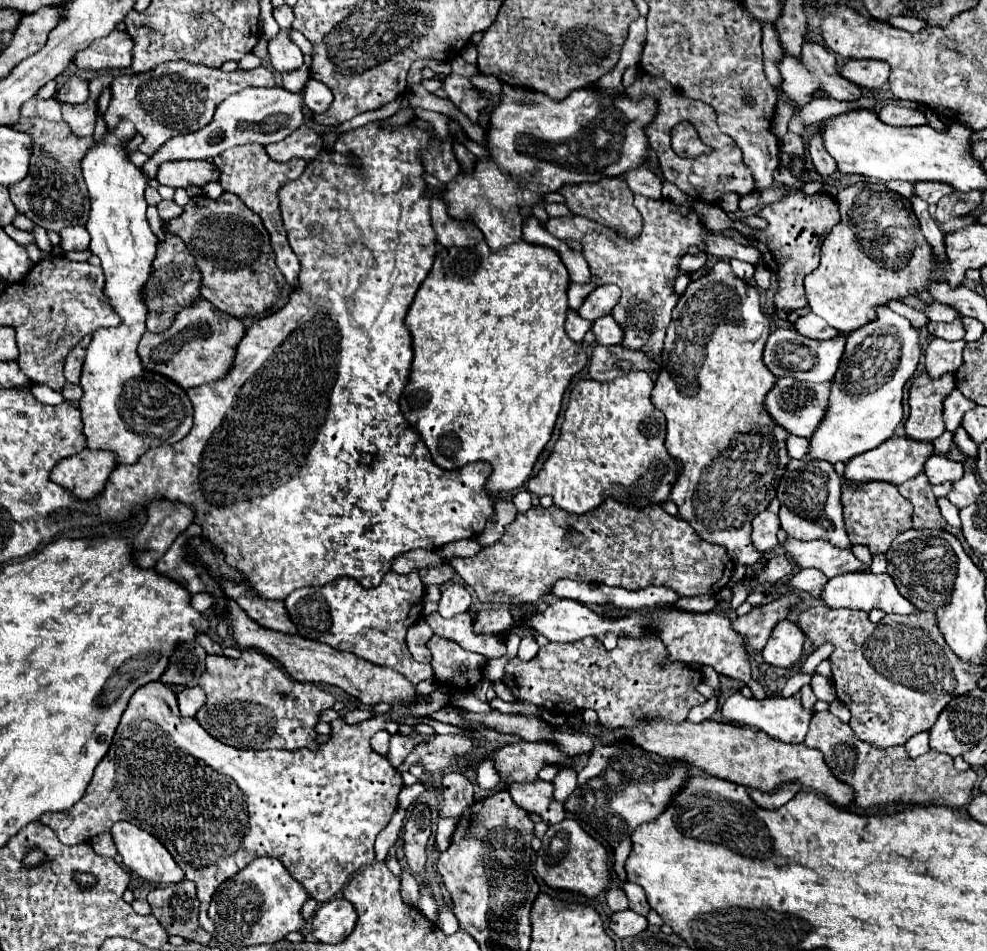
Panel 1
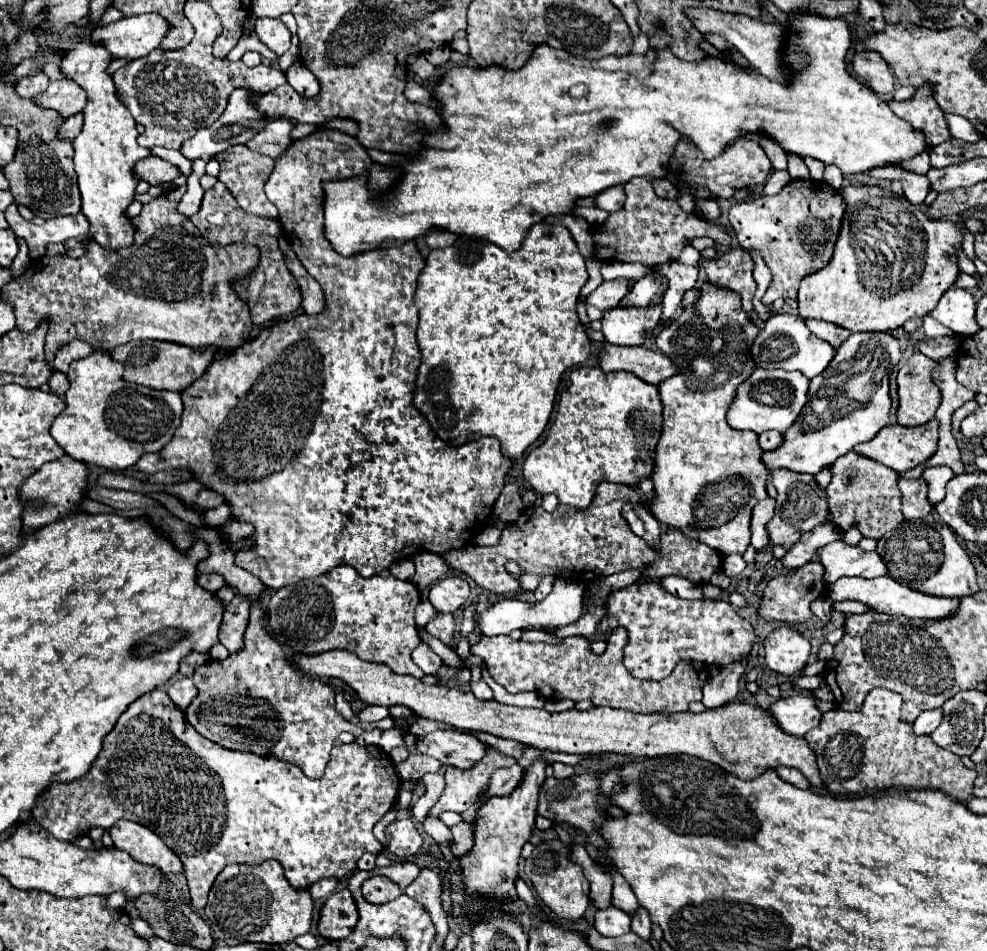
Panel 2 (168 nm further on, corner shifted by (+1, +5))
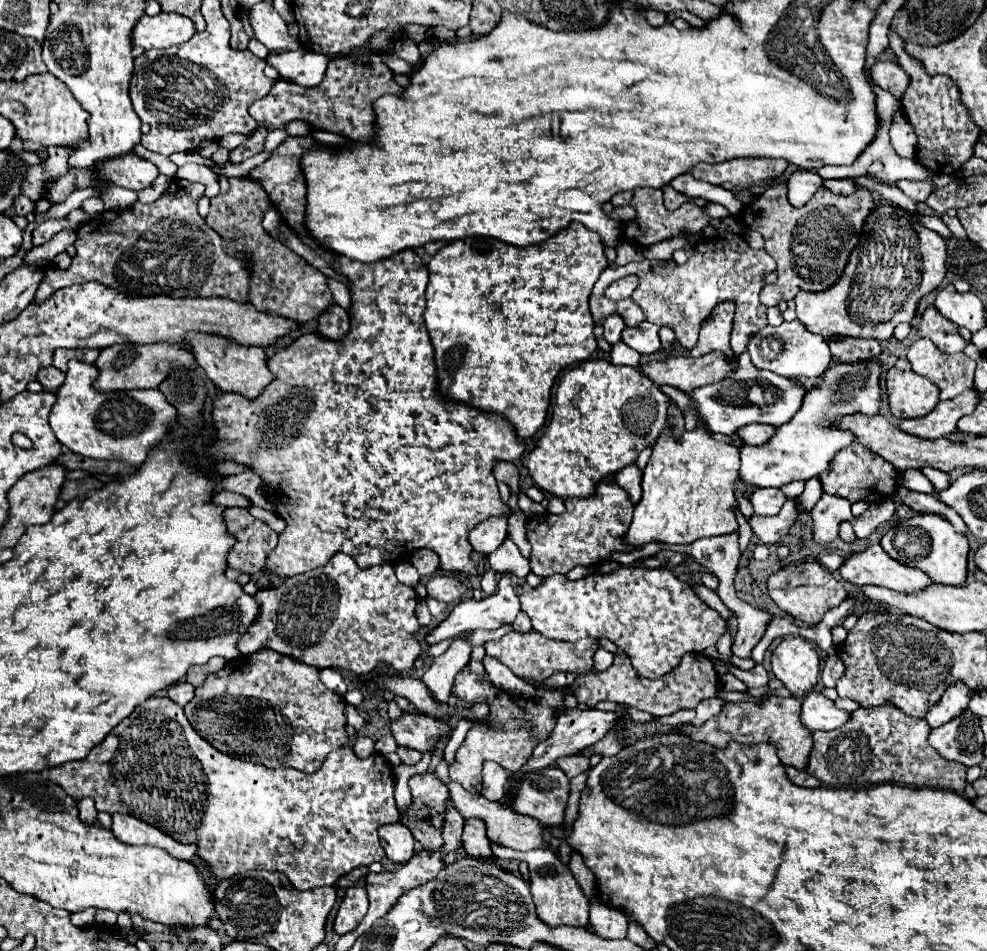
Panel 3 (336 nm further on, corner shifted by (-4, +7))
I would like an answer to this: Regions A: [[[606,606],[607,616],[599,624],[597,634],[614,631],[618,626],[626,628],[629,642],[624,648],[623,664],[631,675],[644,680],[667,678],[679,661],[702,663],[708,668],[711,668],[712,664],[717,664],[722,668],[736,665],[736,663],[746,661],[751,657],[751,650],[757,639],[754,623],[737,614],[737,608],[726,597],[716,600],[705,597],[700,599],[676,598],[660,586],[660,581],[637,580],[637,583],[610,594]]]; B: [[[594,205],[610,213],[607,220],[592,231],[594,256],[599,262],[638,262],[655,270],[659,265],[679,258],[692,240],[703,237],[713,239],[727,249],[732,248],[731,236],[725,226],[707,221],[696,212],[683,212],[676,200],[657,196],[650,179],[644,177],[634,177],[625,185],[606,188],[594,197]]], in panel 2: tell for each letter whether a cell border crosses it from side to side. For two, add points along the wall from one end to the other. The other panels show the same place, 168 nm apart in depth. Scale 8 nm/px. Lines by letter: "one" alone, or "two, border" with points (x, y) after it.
A: one
B: two, border (624, 185), (625, 199), (623, 207), (619, 211), (610, 213)

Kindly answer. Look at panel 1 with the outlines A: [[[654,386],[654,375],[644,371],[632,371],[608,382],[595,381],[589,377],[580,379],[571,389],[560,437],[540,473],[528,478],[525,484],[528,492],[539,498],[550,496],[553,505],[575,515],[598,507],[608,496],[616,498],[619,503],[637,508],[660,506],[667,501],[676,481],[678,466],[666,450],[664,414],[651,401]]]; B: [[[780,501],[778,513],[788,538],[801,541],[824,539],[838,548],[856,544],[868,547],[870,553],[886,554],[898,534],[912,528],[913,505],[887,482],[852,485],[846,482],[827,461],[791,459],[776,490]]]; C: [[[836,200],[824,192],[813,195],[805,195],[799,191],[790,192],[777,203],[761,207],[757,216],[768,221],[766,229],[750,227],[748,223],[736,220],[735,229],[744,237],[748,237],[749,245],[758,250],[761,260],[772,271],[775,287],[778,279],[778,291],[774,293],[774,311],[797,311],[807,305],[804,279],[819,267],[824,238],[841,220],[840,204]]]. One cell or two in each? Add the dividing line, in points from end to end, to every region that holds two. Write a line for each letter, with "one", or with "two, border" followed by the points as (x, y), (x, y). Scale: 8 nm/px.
A: one
B: two, border (842, 477), (840, 502), (843, 527), (852, 546)
C: one

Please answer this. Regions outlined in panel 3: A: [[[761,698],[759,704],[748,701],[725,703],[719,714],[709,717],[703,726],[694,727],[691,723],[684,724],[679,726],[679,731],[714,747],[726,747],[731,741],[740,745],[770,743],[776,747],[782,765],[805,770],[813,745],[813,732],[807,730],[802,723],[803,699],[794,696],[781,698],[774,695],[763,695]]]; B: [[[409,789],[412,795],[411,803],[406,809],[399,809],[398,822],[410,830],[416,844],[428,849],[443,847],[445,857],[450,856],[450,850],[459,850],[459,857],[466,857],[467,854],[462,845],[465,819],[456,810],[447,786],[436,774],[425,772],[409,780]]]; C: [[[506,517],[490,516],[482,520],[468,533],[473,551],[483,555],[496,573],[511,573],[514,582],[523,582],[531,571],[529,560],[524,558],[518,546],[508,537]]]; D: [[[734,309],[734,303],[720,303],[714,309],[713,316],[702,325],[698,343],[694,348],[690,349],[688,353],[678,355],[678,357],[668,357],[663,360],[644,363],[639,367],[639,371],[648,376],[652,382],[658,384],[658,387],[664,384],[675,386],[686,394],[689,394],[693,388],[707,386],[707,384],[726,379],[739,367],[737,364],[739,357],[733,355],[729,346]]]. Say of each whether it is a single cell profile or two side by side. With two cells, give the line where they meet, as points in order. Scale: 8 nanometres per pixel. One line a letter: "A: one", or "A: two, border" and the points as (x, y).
A: one
B: two, border (449, 796), (445, 800), (445, 820), (441, 831), (443, 838), (442, 846)
C: two, border (506, 536), (499, 546), (483, 556)
D: two, border (687, 353), (699, 356), (713, 350), (719, 350), (723, 351), (729, 358), (734, 356)

